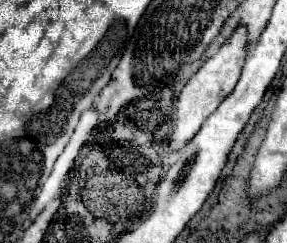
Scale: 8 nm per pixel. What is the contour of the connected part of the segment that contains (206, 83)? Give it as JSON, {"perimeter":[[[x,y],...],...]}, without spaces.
{"perimeter":[[[239,25],[231,37],[219,47],[219,51],[215,55],[211,55],[201,67],[199,71],[187,81],[187,85],[183,87],[183,91],[179,93],[177,99],[177,109],[175,109],[175,117],[173,117],[173,133],[169,139],[163,141],[163,145],[171,151],[179,151],[203,125],[203,121],[219,107],[219,101],[223,101],[223,97],[227,97],[227,93],[231,93],[231,89],[235,87],[235,81],[239,79],[239,69],[243,67],[245,55],[247,55],[247,29],[243,25]]]}

